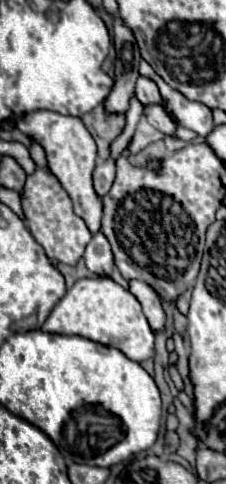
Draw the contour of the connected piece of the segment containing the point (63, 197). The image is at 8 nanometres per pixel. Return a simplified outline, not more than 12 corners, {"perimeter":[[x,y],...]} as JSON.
{"perimeter":[[31,140],[21,206],[49,260],[75,266],[87,224]]}

